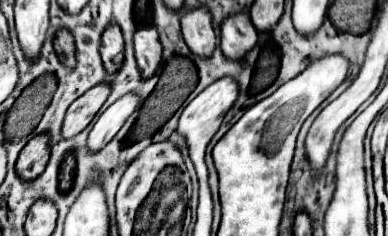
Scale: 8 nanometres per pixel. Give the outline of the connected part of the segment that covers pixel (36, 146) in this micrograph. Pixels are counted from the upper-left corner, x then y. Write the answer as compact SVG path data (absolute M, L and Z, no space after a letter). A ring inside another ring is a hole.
M44 132L30 138L30 142L24 146L16 162L16 172L24 180L34 180L38 178L38 174L44 172L48 160L50 160L50 136Z

